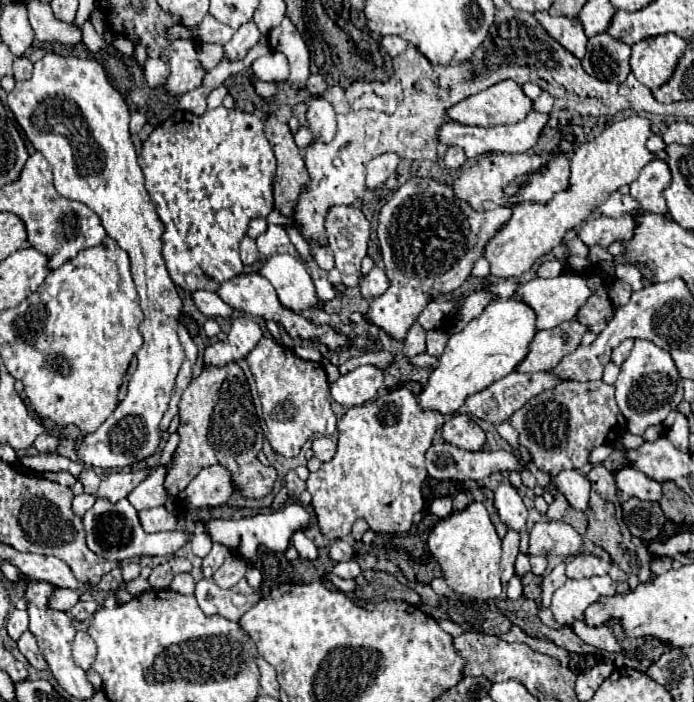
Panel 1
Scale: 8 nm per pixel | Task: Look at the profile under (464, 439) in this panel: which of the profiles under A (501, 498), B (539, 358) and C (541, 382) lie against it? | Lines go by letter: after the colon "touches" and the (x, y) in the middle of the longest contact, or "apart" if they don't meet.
A: apart
B: apart
C: touches (466, 413)

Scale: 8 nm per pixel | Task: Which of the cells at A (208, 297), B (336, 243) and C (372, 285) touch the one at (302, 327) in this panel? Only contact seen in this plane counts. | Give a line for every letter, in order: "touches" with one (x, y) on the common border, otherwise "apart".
A: touches (224, 301)
B: apart
C: apart

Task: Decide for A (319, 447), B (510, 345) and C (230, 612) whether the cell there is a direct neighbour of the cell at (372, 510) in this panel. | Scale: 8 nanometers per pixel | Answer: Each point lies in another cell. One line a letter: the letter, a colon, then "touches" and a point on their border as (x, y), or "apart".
A: touches (330, 459)
B: touches (431, 409)
C: apart

